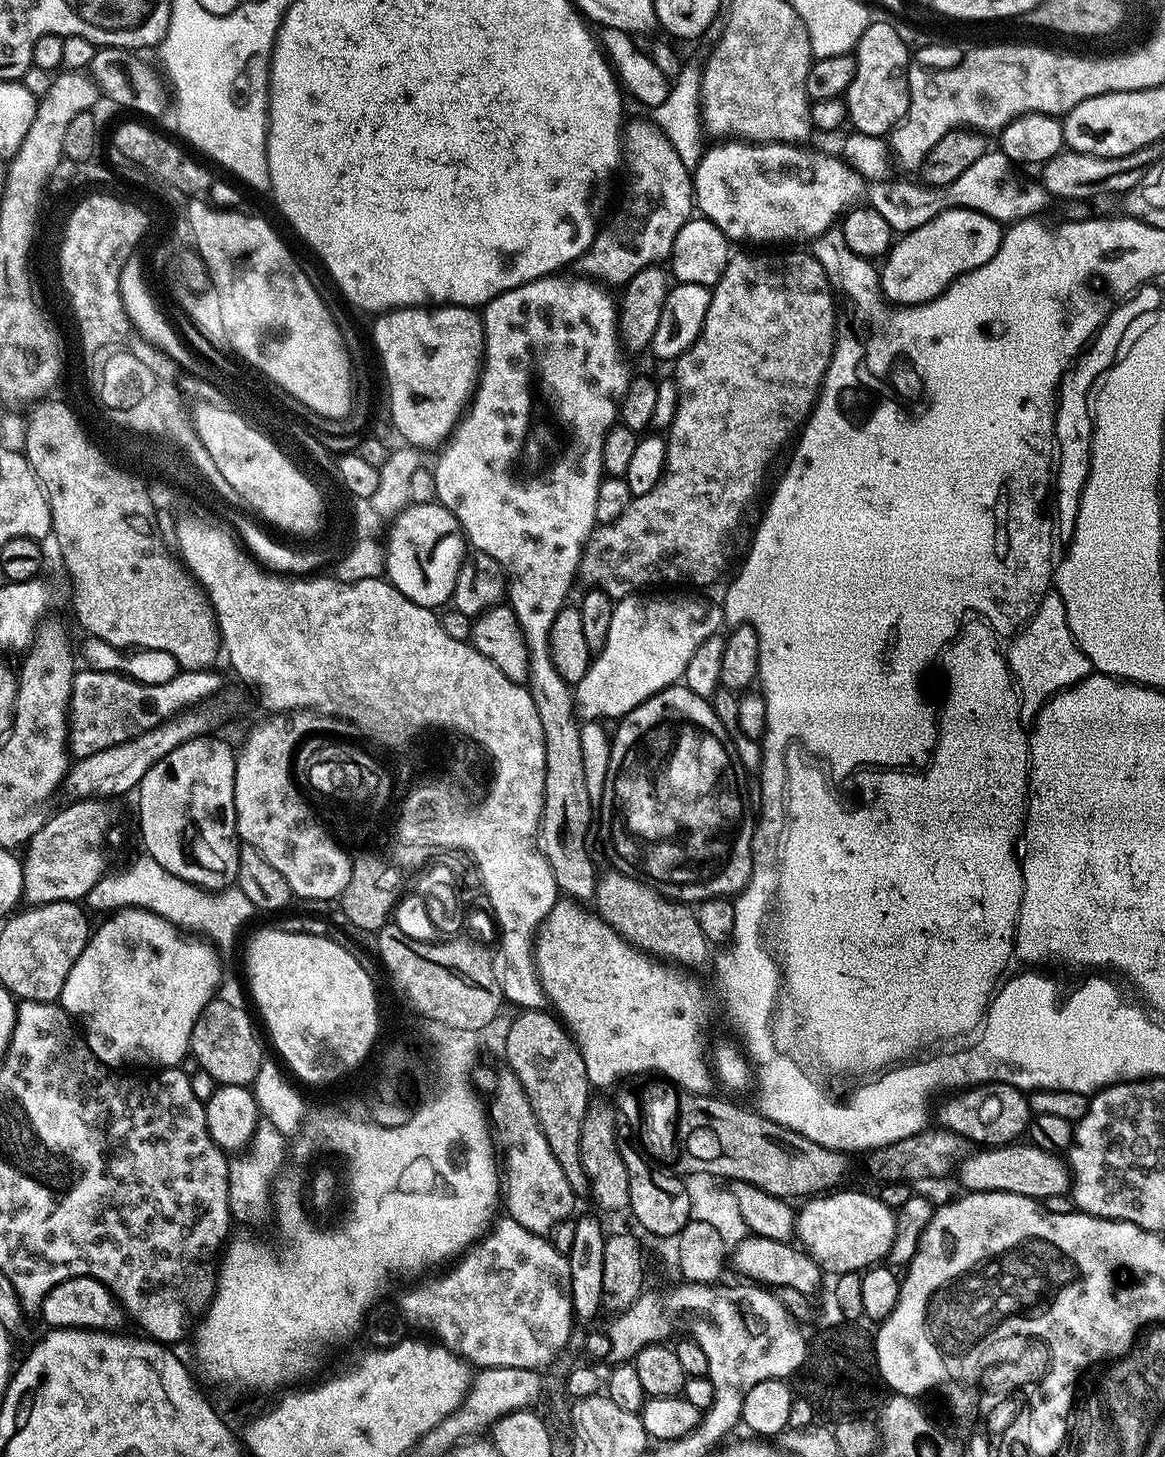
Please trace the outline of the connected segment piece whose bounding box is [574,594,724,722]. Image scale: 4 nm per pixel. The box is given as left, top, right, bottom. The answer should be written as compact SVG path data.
M633 594L615 601L605 645L600 652L595 653L590 670L586 670L586 678L582 678L582 682L574 686L578 712L585 721L619 721L630 710L634 710L663 688L677 683L683 677L690 658L694 658L698 646L721 631L720 623L724 620L724 612L708 600L699 600L696 596L644 595L648 594Z

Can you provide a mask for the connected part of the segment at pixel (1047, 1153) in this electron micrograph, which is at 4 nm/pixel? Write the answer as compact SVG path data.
M1013 1142L984 1146L972 1150L960 1164L961 1189L968 1192L1017 1192L1032 1200L1047 1201L1047 1196L1060 1196L1069 1191L1068 1165L1049 1149L1036 1148L1031 1142Z

